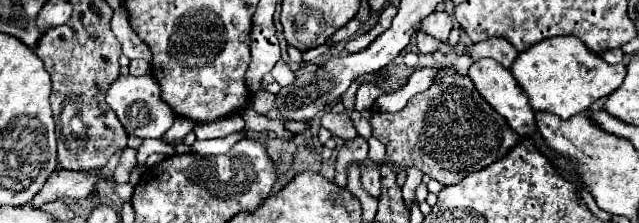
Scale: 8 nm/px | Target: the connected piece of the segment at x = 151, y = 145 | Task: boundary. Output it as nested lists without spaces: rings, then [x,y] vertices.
[[[146,139],[140,147],[138,147],[138,163],[146,163],[148,155],[152,153],[162,153],[162,155],[172,155],[174,153],[174,147],[164,143],[162,139]]]

